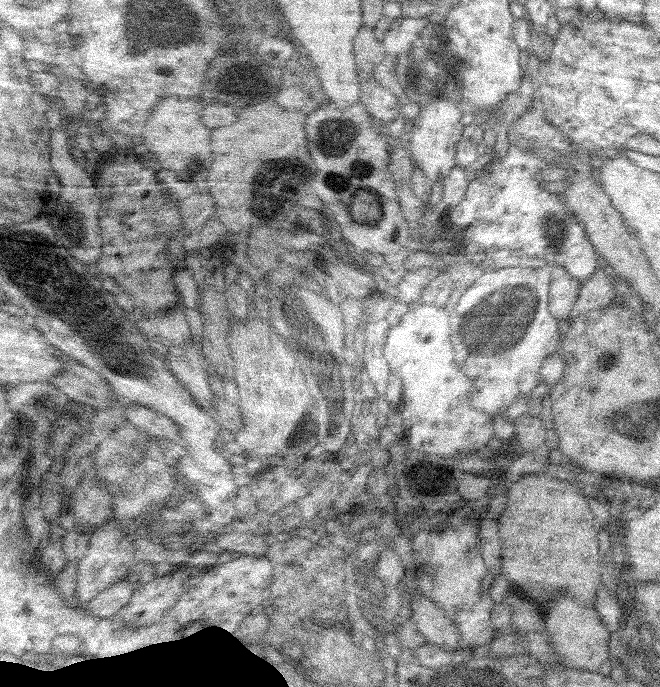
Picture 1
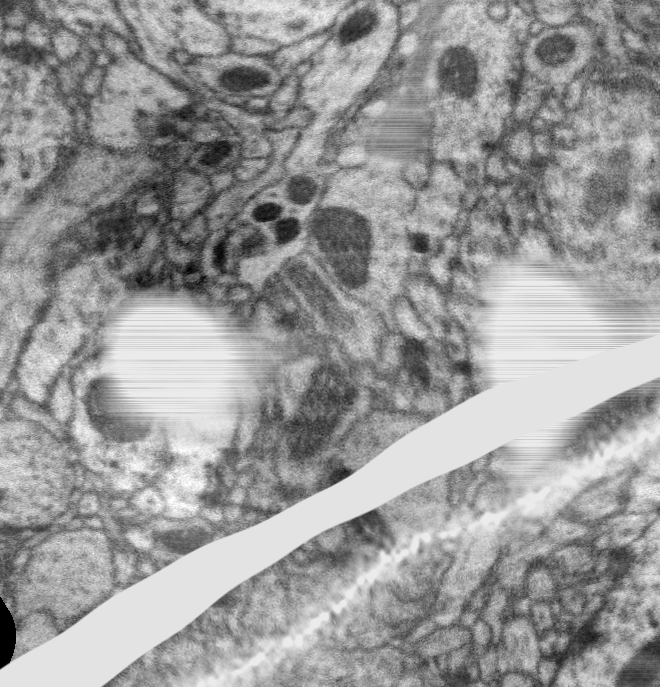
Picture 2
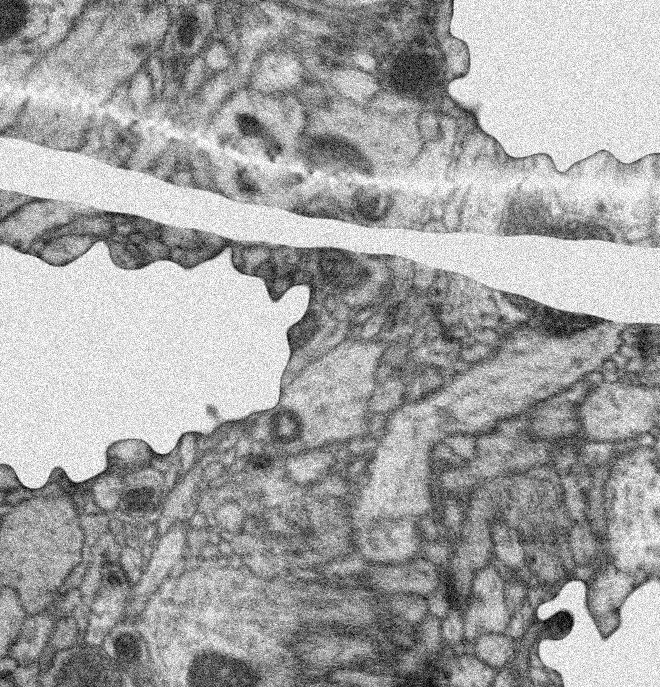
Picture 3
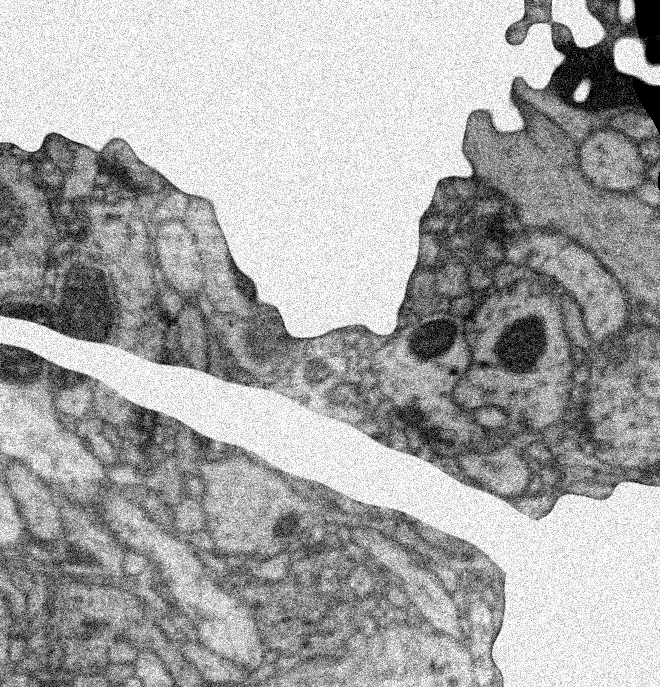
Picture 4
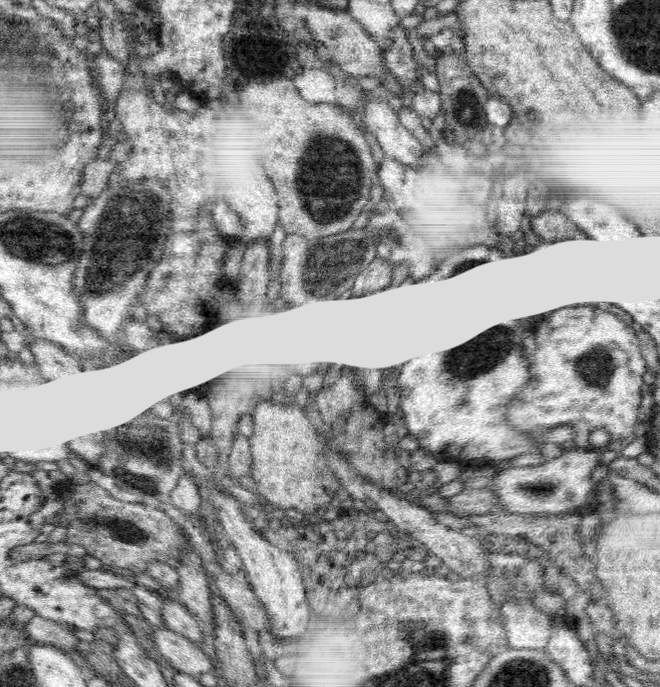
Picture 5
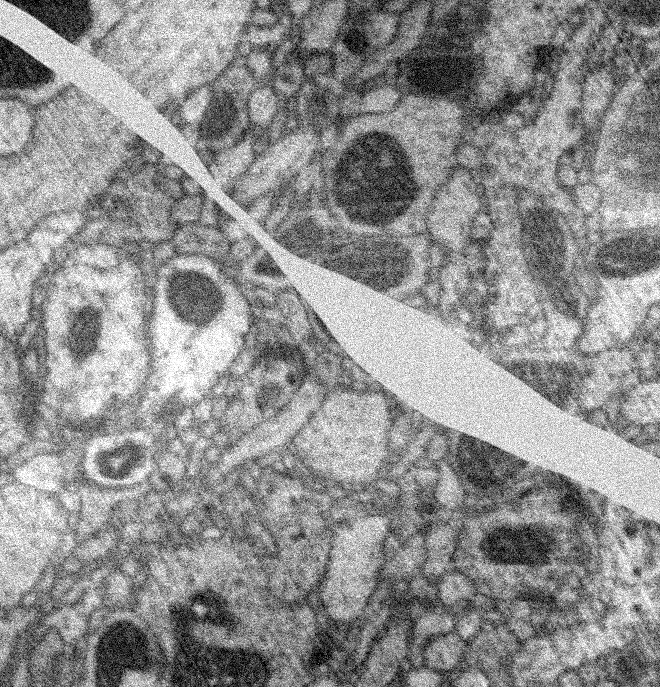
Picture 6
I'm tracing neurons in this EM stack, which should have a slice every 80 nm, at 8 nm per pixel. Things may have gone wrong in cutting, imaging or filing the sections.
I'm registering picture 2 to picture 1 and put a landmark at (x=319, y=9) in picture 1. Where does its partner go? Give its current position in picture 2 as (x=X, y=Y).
(x=338, y=86)

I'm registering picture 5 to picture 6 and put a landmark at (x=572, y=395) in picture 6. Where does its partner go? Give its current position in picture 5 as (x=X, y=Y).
(x=101, y=441)

